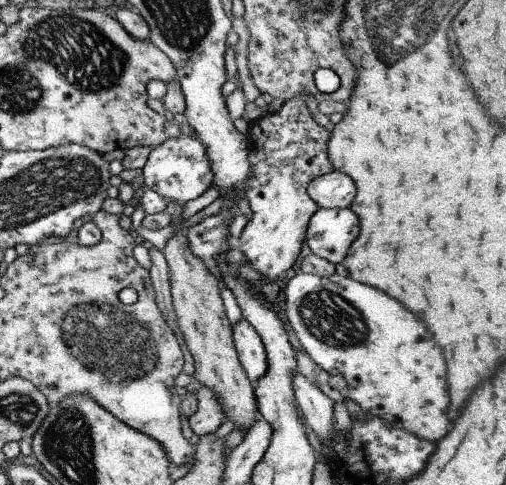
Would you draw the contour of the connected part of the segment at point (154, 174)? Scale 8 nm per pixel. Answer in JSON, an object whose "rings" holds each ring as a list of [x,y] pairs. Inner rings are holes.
{"rings":[[[195,135],[168,138],[150,152],[145,168],[142,168],[145,174],[145,186],[150,186],[164,199],[174,198],[182,204],[199,198],[212,187],[214,182],[206,150],[208,148],[204,146],[204,142],[200,142],[200,138]]]}

